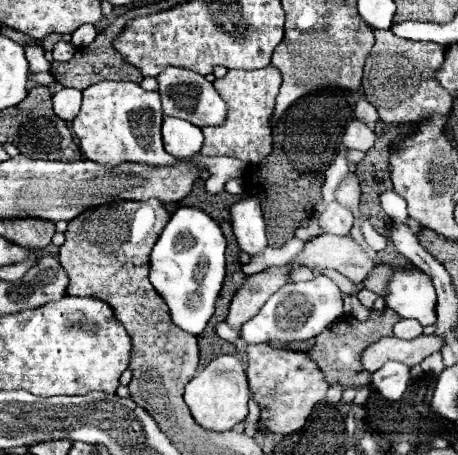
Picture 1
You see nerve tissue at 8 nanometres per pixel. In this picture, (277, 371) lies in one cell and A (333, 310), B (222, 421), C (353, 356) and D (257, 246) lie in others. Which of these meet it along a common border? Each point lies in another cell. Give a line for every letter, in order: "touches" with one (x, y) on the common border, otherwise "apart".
A: touches (261, 343)
B: touches (247, 380)
C: touches (319, 368)
D: apart

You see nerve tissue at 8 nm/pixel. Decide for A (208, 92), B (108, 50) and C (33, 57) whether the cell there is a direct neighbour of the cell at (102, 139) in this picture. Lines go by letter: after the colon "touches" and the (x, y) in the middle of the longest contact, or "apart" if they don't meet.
A: touches (160, 102)
B: touches (112, 80)
C: apart

